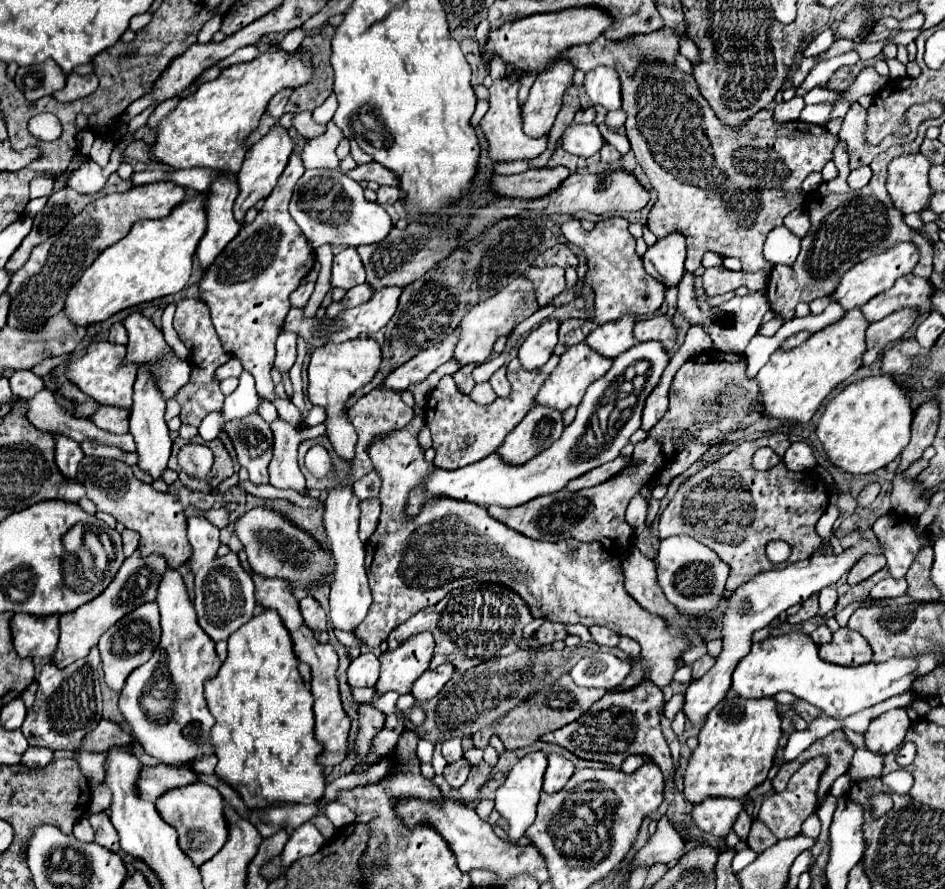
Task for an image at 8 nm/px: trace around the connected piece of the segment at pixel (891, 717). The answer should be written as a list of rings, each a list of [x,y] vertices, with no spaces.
[[[895,708],[881,714],[865,730],[865,748],[875,754],[889,754],[903,744],[903,738],[911,726],[905,708]]]

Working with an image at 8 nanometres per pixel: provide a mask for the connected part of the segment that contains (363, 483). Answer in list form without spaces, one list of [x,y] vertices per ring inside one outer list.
[[[377,470],[369,472],[369,476],[363,476],[361,480],[357,480],[353,484],[353,490],[359,496],[359,500],[377,498],[379,496],[379,488],[381,488],[381,476],[377,476]]]

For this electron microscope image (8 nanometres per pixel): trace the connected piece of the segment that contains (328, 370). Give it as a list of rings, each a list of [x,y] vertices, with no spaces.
[[[355,338],[343,344],[325,344],[323,348],[317,348],[311,354],[309,362],[309,386],[307,386],[307,396],[313,406],[325,408],[325,436],[329,438],[333,450],[337,456],[341,456],[345,462],[353,460],[355,444],[357,444],[357,432],[353,424],[347,418],[347,406],[345,402],[365,384],[373,380],[381,364],[381,346],[373,338]]]

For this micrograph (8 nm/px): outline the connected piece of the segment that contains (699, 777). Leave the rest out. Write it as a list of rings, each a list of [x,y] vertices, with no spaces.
[[[721,700],[721,704],[709,712],[699,732],[699,746],[689,758],[683,788],[685,798],[693,806],[701,804],[705,798],[745,798],[751,788],[767,780],[767,772],[771,770],[777,754],[779,738],[781,718],[775,710],[775,700]]]

